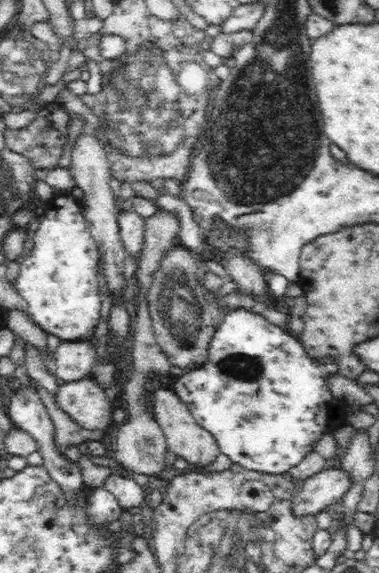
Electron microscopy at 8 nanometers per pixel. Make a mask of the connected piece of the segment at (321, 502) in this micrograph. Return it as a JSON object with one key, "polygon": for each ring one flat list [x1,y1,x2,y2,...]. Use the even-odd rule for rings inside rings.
{"polygon":[[342,467,318,472,300,482,292,509,300,515,316,515,330,505,337,507,352,486,352,474]]}

